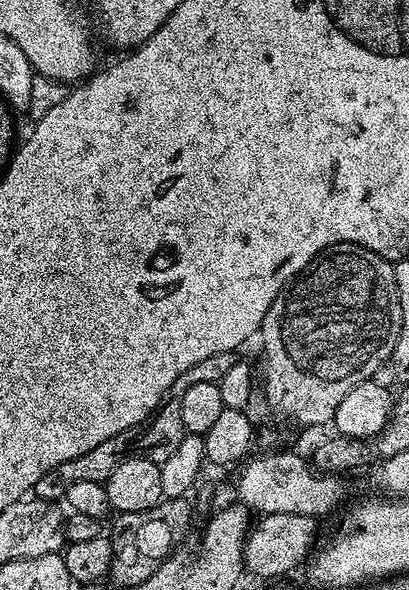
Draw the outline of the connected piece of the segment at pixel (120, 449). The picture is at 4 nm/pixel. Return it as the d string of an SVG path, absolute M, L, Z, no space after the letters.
M229 351L215 353L213 357L207 357L205 361L192 365L192 369L180 373L180 377L172 381L161 405L150 416L147 423L138 423L134 427L124 429L124 433L116 433L116 437L108 441L100 441L100 445L88 449L88 453L83 453L80 457L72 457L72 461L64 461L56 465L47 475L40 477L40 481L36 481L33 494L39 499L58 501L65 496L69 487L76 485L76 481L96 481L105 484L106 479L112 477L112 469L126 459L147 459L159 465L168 461L168 457L172 457L172 452L180 446L180 441L184 441L187 435L184 420L180 417L180 401L184 401L184 393L188 393L192 385L200 385L200 381L218 384L224 377L224 373L232 369L235 361L235 352Z

